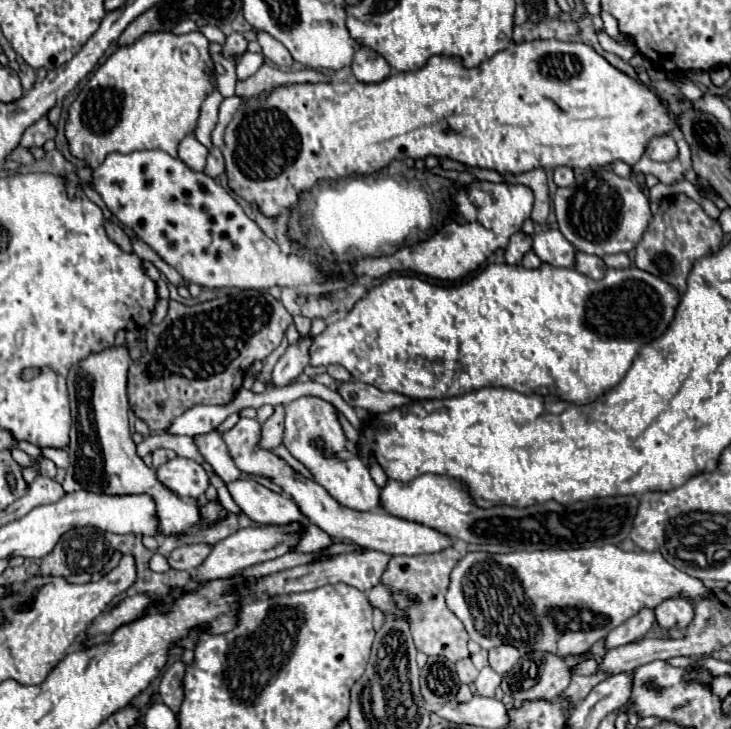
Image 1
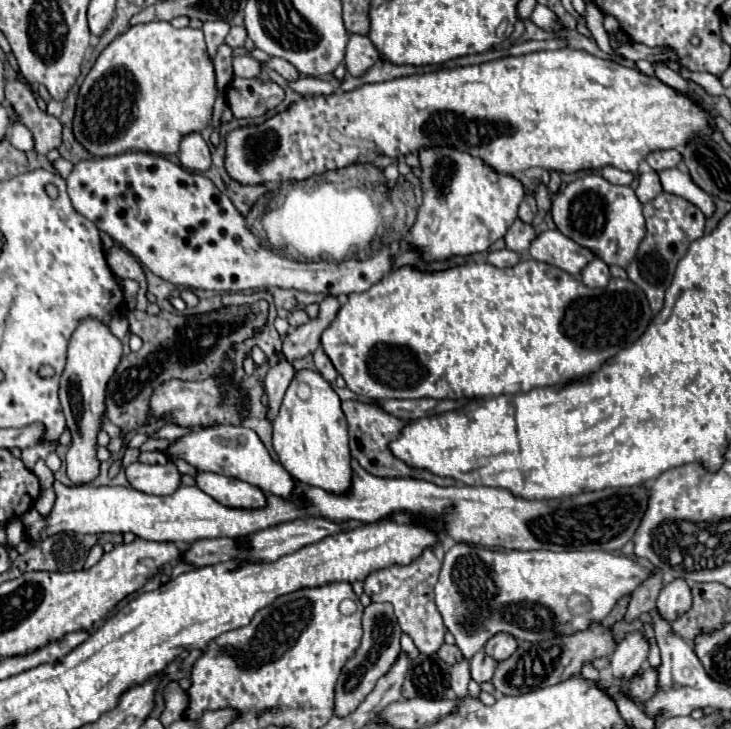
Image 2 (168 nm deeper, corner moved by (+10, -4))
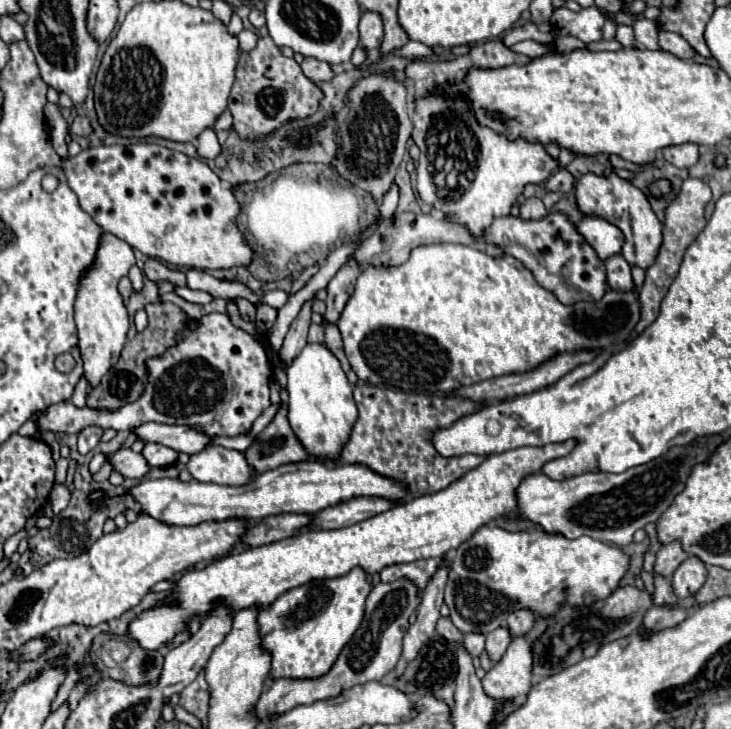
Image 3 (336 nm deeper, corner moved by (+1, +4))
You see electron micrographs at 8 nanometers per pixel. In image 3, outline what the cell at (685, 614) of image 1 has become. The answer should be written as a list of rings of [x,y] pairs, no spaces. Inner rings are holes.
[[[687,558],[671,576],[671,586],[679,600],[689,600],[703,586],[707,578],[705,564],[699,558]]]

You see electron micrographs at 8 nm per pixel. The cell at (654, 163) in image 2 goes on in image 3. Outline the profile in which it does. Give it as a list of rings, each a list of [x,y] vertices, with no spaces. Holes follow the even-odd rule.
[[[679,144],[679,146],[667,146],[663,150],[663,156],[667,162],[671,162],[677,168],[689,168],[697,162],[699,152],[697,144]]]

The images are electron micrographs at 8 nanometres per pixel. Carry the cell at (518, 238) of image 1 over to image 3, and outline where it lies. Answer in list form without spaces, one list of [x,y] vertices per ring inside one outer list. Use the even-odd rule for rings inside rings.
[[[527,198],[527,202],[519,206],[519,218],[523,220],[539,220],[545,216],[547,216],[547,210],[539,198]]]

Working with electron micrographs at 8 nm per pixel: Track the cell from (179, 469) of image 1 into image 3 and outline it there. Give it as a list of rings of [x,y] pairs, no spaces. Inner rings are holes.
[[[127,448],[117,450],[111,464],[125,478],[139,478],[141,480],[141,478],[147,478],[149,470],[151,470],[151,466],[147,466],[147,460],[143,458],[143,454],[137,454]]]

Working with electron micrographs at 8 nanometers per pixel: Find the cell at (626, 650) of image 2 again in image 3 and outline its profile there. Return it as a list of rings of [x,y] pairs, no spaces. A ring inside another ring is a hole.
[[[653,606],[645,618],[643,624],[639,628],[641,634],[657,634],[659,630],[667,630],[667,628],[675,628],[679,626],[679,622],[683,622],[687,616],[683,606],[677,608],[665,608],[665,606]]]

